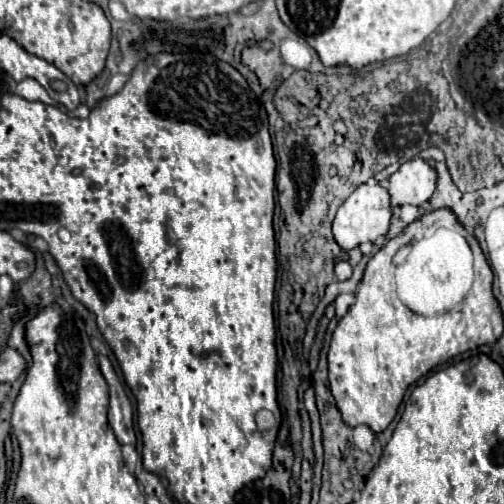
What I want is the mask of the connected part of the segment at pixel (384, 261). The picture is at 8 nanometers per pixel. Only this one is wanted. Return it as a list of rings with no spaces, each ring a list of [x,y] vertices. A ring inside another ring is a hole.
[[[447,208],[417,218],[369,260],[363,280],[355,292],[355,304],[339,320],[333,332],[329,346],[329,386],[343,422],[351,428],[365,424],[375,434],[383,432],[393,422],[411,384],[453,356],[493,344],[503,334],[501,310],[491,292],[493,272],[475,236],[467,236],[475,256],[475,282],[471,298],[463,298],[455,310],[437,316],[415,314],[399,302],[399,296],[395,294],[395,266],[405,262],[411,246],[415,246],[415,238],[423,238],[427,230],[437,230],[439,226],[459,230],[459,234],[467,232]]]

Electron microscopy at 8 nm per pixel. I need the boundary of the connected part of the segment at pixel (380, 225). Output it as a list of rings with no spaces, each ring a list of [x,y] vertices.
[[[377,182],[361,184],[337,210],[333,220],[333,236],[335,242],[345,250],[353,250],[363,242],[375,242],[379,236],[385,236],[391,222],[391,206],[389,206],[389,192]]]

